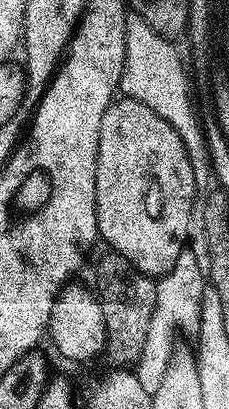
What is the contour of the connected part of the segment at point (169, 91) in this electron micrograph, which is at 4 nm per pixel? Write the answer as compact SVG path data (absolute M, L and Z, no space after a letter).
M133 17L128 19L128 24L126 25L126 57L124 58L124 73L120 78L120 91L123 92L127 98L133 99L134 101L138 101L142 105L146 105L146 109L154 109L154 113L158 113L158 117L162 117L162 121L166 121L172 126L175 131L180 134L181 139L184 140L185 144L193 145L192 143L201 142L202 139L202 127L198 122L196 124L196 107L192 104L192 89L194 90L193 84L190 82L190 75L188 79L188 71L184 68L184 59L182 56L176 52L176 47L171 38L160 35L154 29L150 29L150 26L146 25L146 21L136 21Z

